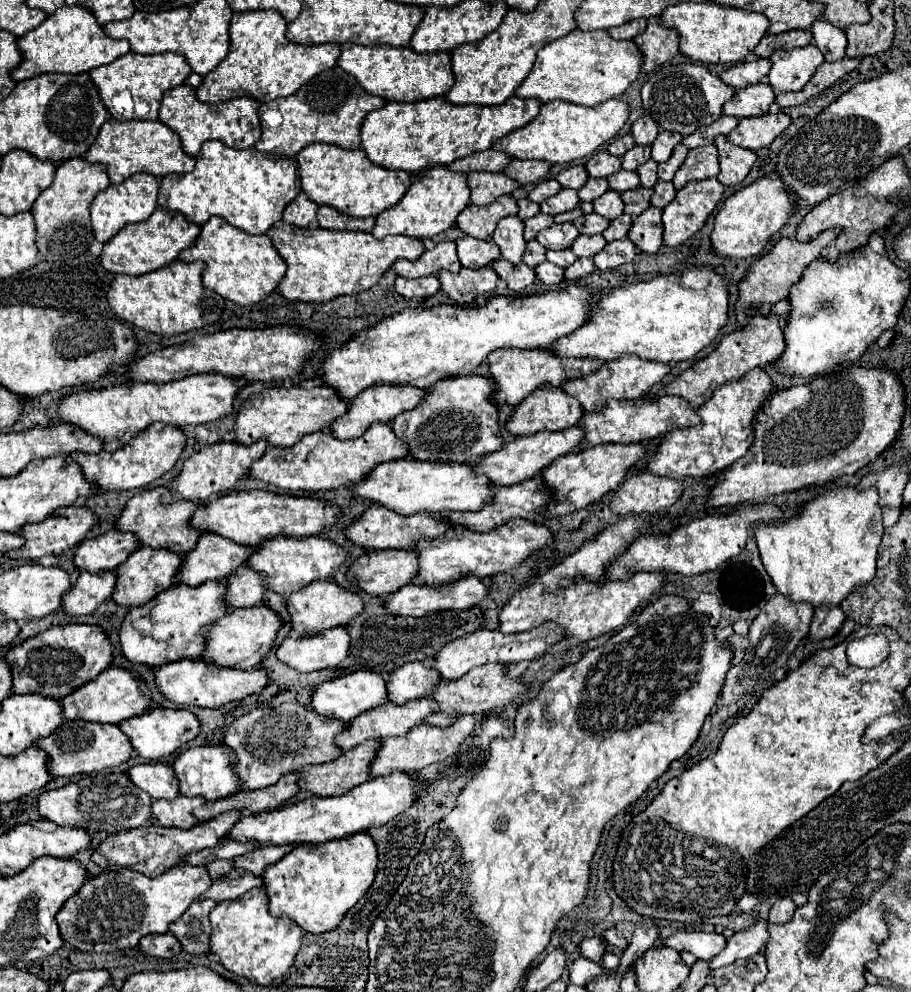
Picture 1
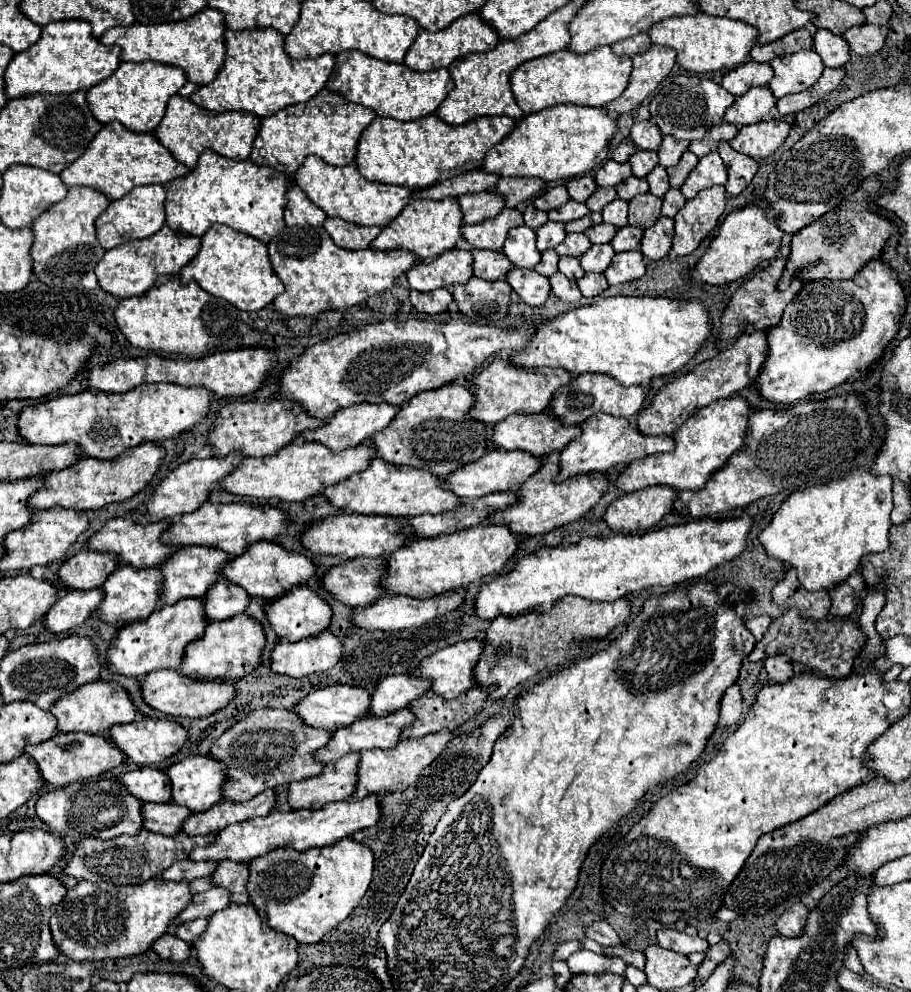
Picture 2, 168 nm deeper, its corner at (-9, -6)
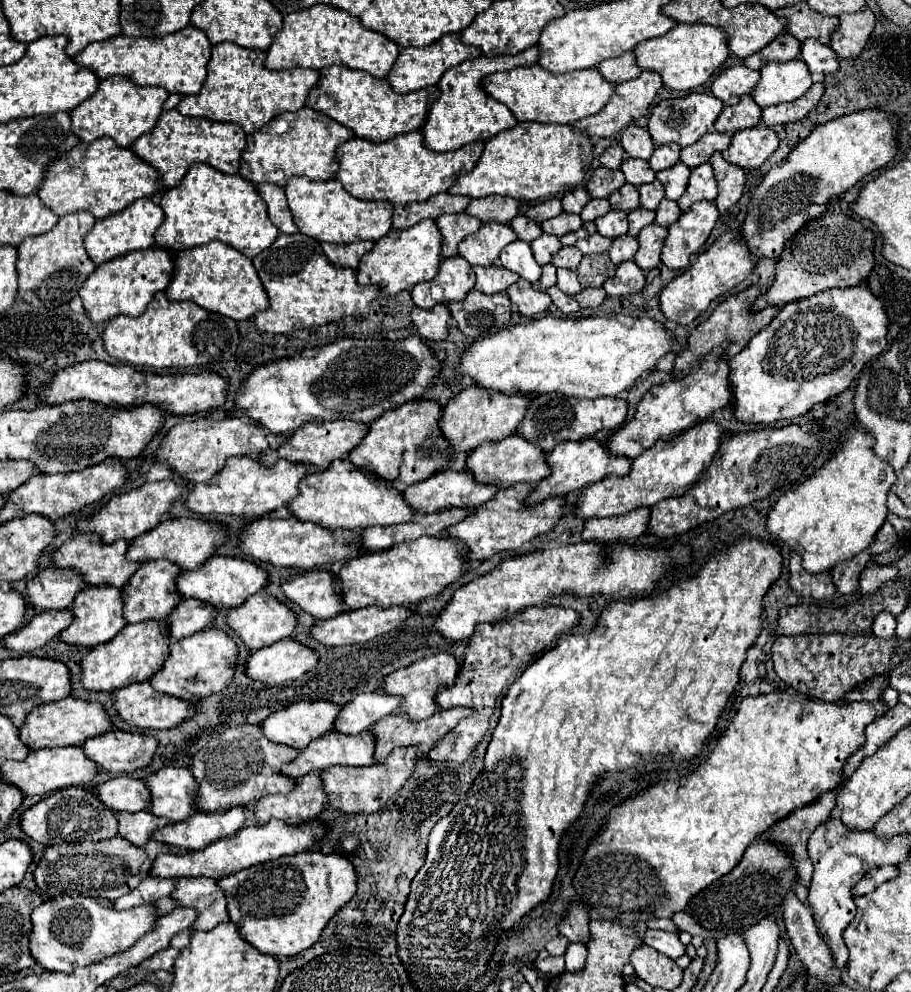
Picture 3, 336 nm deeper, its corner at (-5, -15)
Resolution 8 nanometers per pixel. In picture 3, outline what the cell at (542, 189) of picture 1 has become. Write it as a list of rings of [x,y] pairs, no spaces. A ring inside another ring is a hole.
[[[548,199],[548,201],[544,201],[544,203],[532,205],[532,207],[526,211],[526,217],[532,219],[532,221],[536,221],[536,223],[542,223],[542,221],[546,221],[546,219],[552,219],[552,217],[560,215],[560,213],[562,213],[562,203],[560,203],[560,199]]]

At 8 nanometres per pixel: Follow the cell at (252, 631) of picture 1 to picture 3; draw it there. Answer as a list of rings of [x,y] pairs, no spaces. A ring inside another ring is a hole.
[[[204,629],[176,643],[170,643],[170,655],[166,657],[160,671],[156,671],[148,681],[158,693],[166,693],[184,701],[198,701],[222,691],[234,675],[236,667],[236,643],[230,635],[218,629]]]

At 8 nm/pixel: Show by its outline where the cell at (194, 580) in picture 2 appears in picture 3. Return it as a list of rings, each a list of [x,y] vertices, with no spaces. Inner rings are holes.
[[[148,561],[138,567],[130,581],[122,587],[124,599],[124,619],[126,623],[140,623],[150,619],[166,619],[168,613],[178,605],[180,595],[176,593],[176,577],[182,573],[180,567],[168,561]]]

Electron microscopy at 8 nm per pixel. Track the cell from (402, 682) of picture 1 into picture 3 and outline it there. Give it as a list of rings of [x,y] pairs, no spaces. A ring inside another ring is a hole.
[[[362,693],[348,701],[336,717],[334,731],[344,735],[358,735],[372,727],[386,715],[398,713],[400,699],[386,693]]]

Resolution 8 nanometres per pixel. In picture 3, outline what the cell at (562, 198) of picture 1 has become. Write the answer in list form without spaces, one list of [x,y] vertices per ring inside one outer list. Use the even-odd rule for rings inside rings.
[[[562,213],[562,215],[556,217],[556,219],[548,219],[548,221],[544,221],[540,227],[542,227],[544,233],[550,233],[550,235],[556,235],[556,237],[562,237],[562,235],[566,235],[566,233],[578,231],[578,229],[582,227],[582,219],[580,219],[580,215]]]

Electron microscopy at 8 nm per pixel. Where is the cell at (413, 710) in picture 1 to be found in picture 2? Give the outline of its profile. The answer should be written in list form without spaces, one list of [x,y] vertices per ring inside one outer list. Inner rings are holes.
[[[408,708],[382,718],[366,716],[362,720],[352,722],[346,728],[336,730],[332,740],[322,750],[318,750],[314,758],[320,760],[322,764],[328,764],[328,762],[336,762],[336,758],[342,758],[348,752],[392,748],[398,744],[402,730],[412,726],[414,718],[416,716]]]

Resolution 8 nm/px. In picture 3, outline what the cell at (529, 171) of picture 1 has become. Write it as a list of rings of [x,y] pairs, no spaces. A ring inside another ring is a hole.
[[[484,197],[484,199],[472,199],[466,207],[466,213],[480,219],[482,223],[510,223],[518,215],[520,201],[512,197]]]

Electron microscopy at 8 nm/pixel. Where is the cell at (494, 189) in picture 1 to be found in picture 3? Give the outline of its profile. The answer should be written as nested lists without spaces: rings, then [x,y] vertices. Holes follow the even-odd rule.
[[[458,213],[458,215],[440,215],[440,219],[436,219],[436,225],[442,235],[442,259],[446,259],[458,255],[458,243],[466,235],[476,233],[482,227],[482,221],[468,213]]]

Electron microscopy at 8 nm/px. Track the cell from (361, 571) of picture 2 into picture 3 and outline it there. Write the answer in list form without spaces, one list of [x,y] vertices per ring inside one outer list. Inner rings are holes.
[[[308,571],[298,573],[280,585],[282,593],[300,605],[314,619],[336,617],[344,611],[344,603],[340,601],[338,585],[332,581],[332,573],[328,571]]]

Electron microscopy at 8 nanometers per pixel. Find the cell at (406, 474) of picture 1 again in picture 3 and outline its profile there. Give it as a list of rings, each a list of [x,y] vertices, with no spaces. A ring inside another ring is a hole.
[[[336,459],[328,465],[326,471],[316,471],[300,483],[300,493],[296,499],[290,499],[288,509],[298,521],[312,521],[328,529],[366,529],[372,525],[398,525],[410,521],[416,513],[400,497],[400,491],[394,489],[384,479],[354,467],[348,459]]]

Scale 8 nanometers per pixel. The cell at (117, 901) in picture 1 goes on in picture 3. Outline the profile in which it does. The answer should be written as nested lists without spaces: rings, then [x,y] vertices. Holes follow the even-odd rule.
[[[58,897],[46,899],[32,911],[30,951],[32,959],[46,971],[72,973],[76,967],[98,963],[106,957],[130,949],[156,923],[152,905],[132,907],[128,911],[112,909],[110,901],[96,901],[94,897]]]

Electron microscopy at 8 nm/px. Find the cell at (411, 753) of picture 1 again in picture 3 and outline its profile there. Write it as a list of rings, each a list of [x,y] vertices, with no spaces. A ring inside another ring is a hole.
[[[402,747],[392,751],[388,759],[378,761],[368,767],[342,767],[334,765],[326,771],[320,771],[320,779],[324,785],[324,791],[328,795],[328,805],[342,811],[342,813],[372,813],[378,811],[412,775],[414,763],[418,759],[416,749]]]

